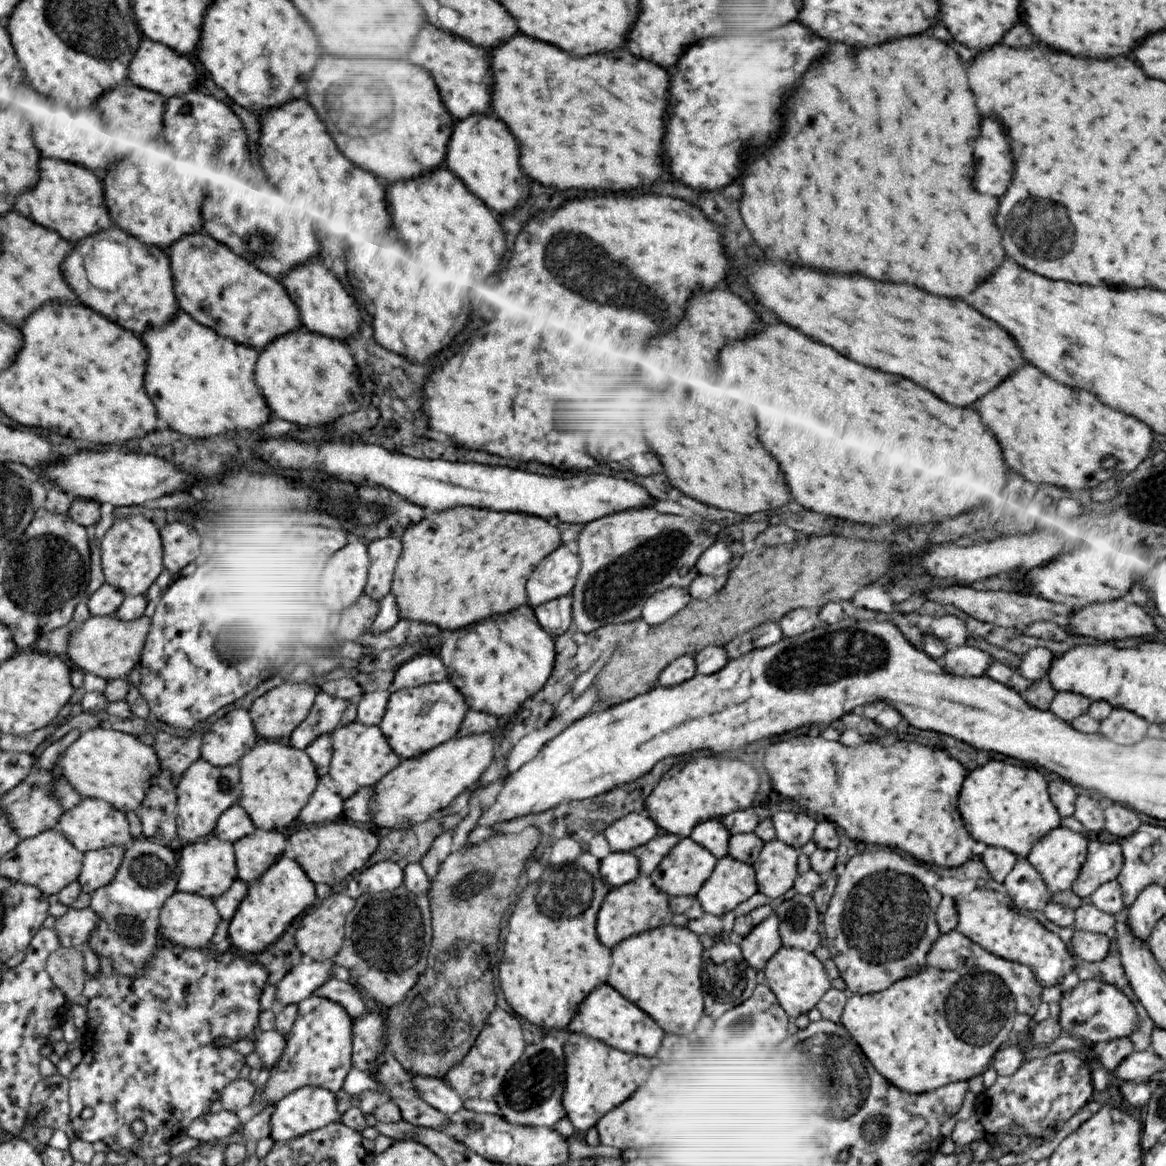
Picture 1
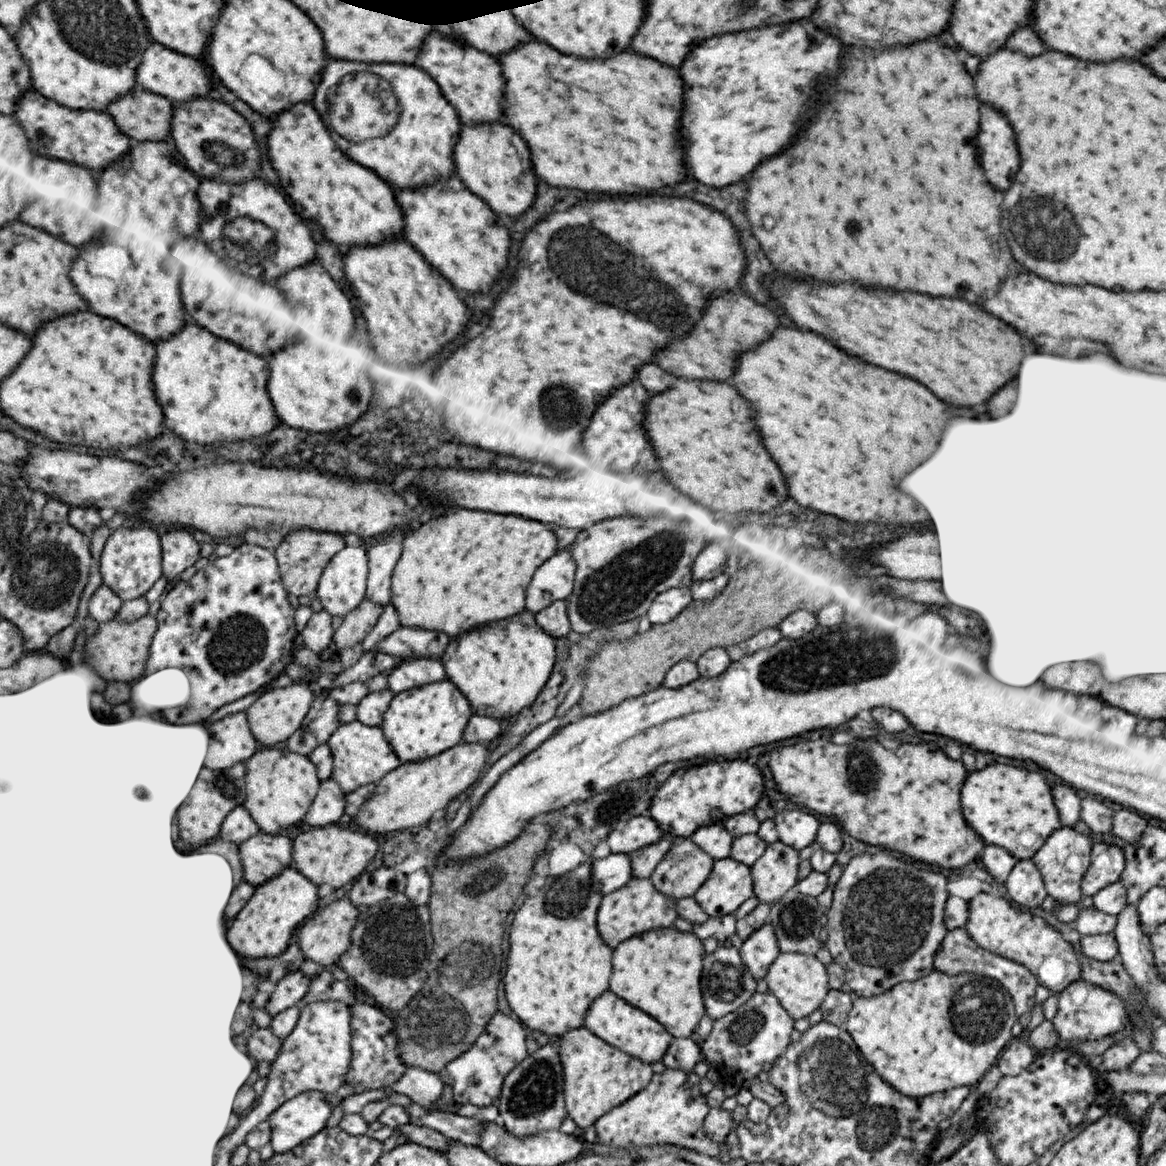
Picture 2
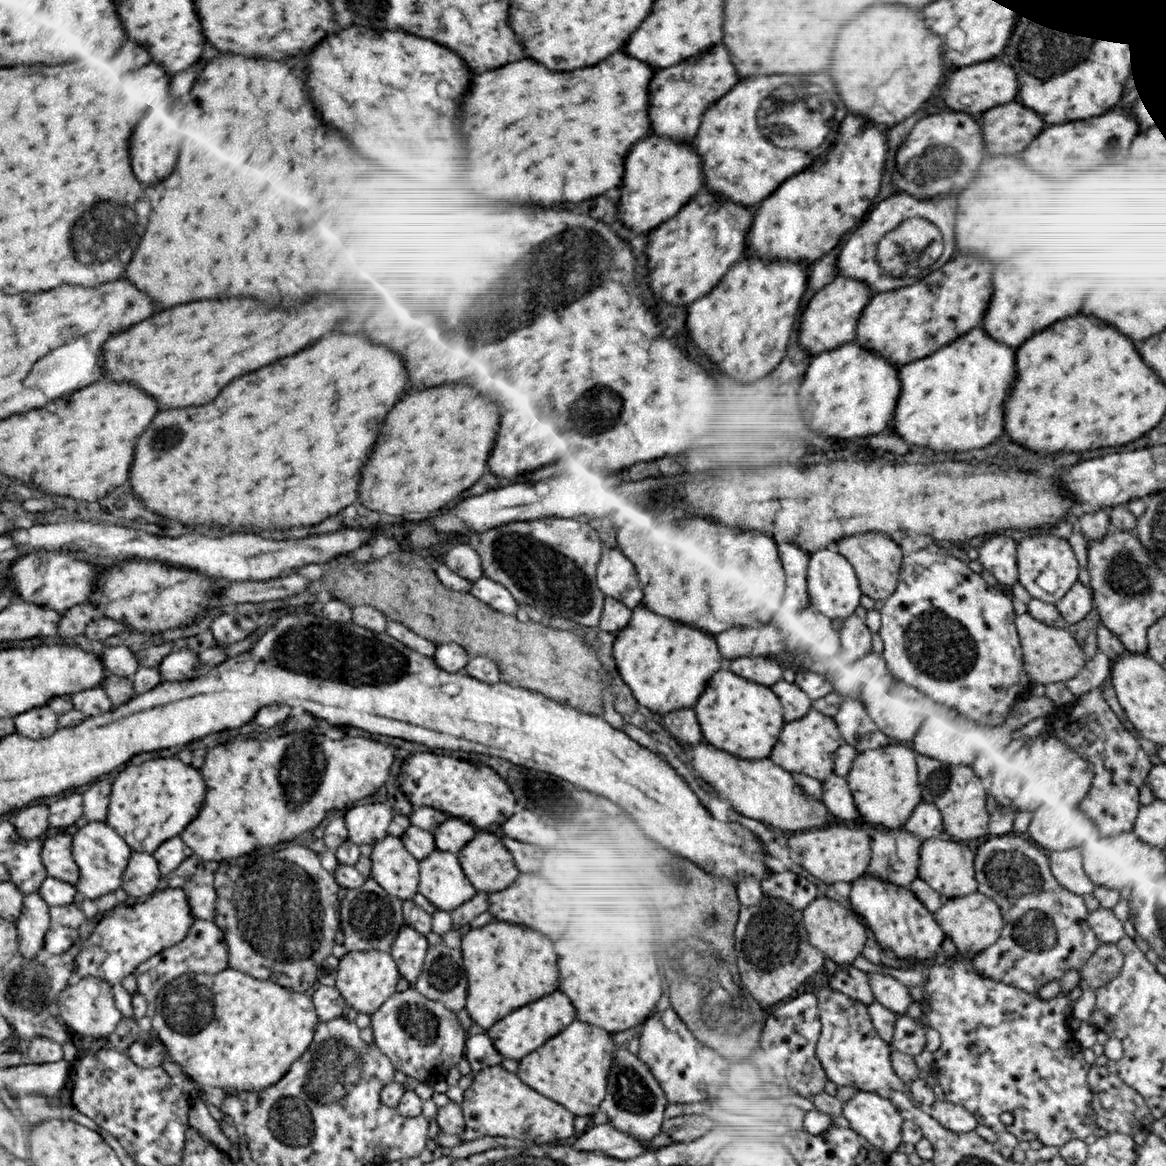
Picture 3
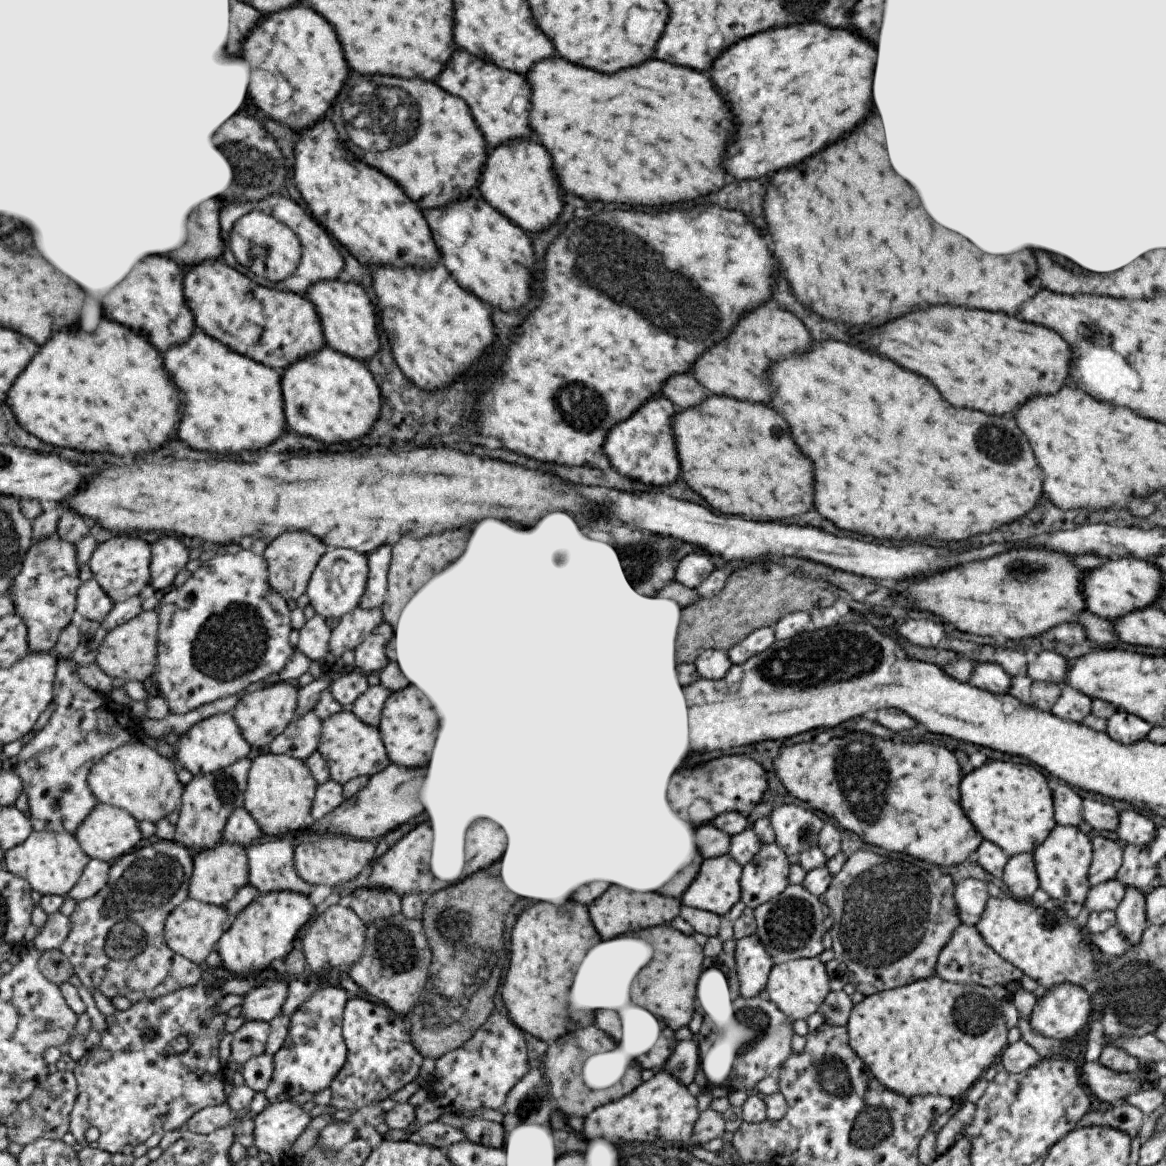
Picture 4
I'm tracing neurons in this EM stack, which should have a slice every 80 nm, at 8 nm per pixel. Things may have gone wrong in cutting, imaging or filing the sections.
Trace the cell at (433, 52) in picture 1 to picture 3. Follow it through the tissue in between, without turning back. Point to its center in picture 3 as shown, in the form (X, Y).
(679, 94)

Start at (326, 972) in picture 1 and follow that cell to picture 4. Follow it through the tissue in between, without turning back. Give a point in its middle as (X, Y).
(264, 1003)

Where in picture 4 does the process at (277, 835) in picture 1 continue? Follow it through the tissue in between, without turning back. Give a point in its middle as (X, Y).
(272, 870)

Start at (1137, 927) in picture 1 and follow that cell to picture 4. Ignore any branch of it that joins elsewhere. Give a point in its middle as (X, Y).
(1164, 905)

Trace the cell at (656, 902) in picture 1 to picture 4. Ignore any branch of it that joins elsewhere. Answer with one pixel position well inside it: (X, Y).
(627, 906)

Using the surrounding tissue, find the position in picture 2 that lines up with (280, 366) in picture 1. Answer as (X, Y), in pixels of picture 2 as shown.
(281, 366)

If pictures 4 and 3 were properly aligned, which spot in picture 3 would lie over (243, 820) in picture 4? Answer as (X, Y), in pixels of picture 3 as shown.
(918, 817)

